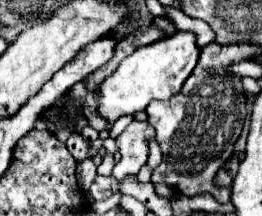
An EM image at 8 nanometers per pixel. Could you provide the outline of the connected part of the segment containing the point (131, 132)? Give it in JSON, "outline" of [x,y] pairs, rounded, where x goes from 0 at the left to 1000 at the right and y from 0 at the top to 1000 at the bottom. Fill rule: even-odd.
{"outline":[[[500,565],[447,639],[447,685],[462,741],[439,759],[424,815],[439,833],[477,833],[500,806],[523,806],[538,769],[561,759],[569,657],[592,639],[592,602],[561,565]]]}

